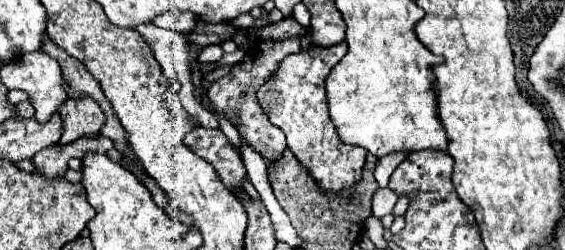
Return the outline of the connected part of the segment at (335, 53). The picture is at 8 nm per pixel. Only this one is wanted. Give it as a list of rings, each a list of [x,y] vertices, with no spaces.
[[[346,42],[330,48],[308,48],[298,52],[298,56],[284,58],[280,62],[274,78],[266,82],[262,92],[258,94],[258,102],[264,106],[270,122],[278,126],[286,134],[288,148],[296,156],[296,160],[306,166],[308,174],[314,178],[318,188],[324,192],[340,194],[342,190],[354,188],[362,176],[362,166],[366,160],[366,150],[358,146],[346,146],[338,142],[338,134],[334,124],[330,122],[330,114],[326,110],[326,76],[332,66],[336,66],[346,54]]]

